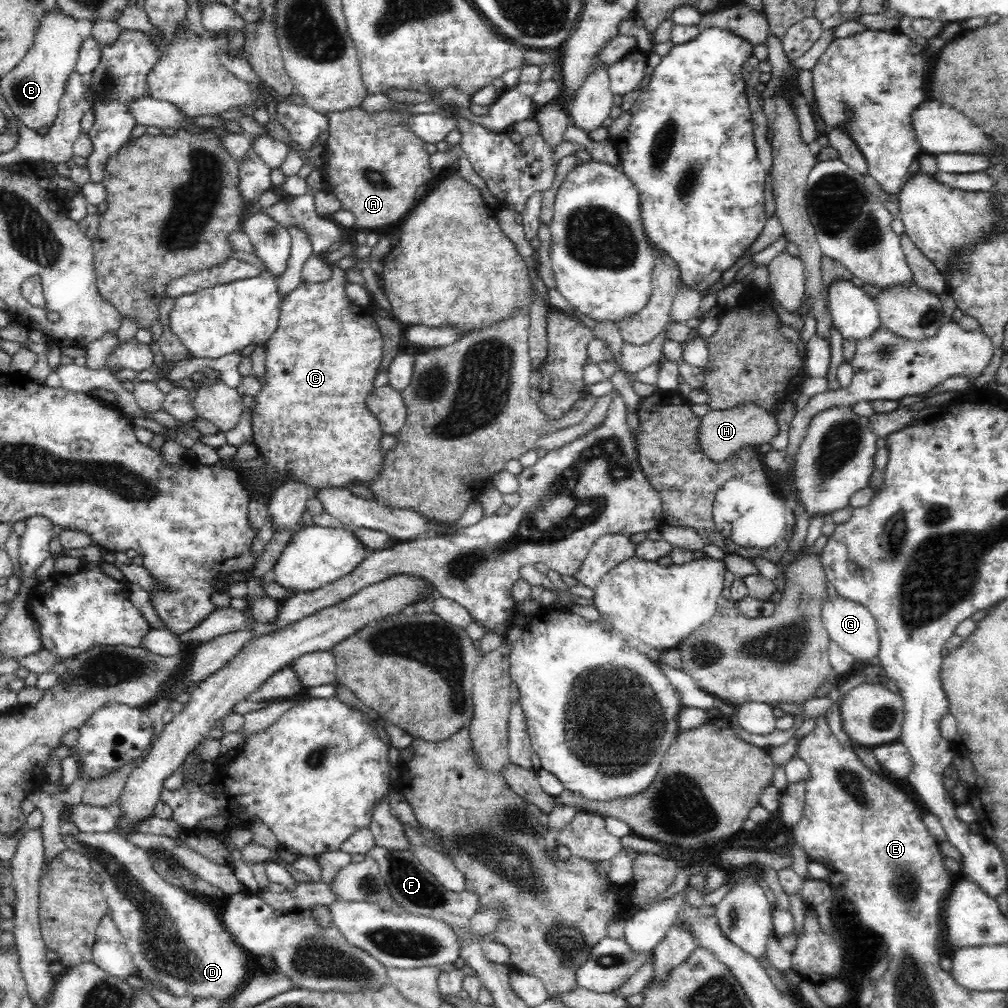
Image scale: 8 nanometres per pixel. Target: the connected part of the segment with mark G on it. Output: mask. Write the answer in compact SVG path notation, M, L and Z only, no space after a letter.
M844 597L825 598L821 605L823 623L829 638L836 642L842 650L854 657L858 662L870 662L879 656L880 637L877 624L872 613L860 603L846 600Z

